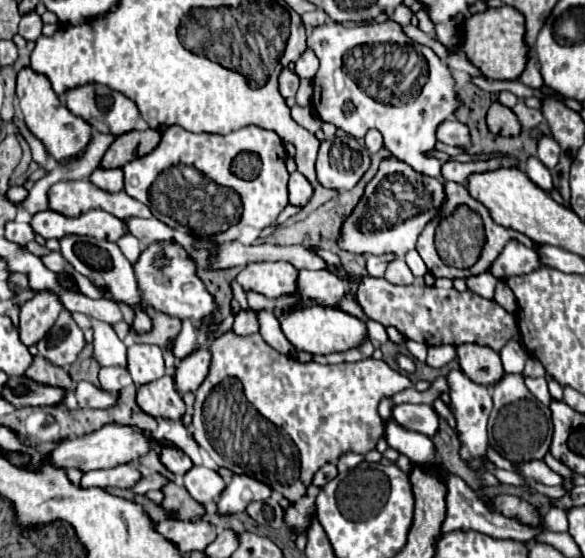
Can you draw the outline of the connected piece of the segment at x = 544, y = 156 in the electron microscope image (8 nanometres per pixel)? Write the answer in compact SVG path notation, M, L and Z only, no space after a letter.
M541 137L537 159L547 167L553 169L559 163L559 145L553 137Z

